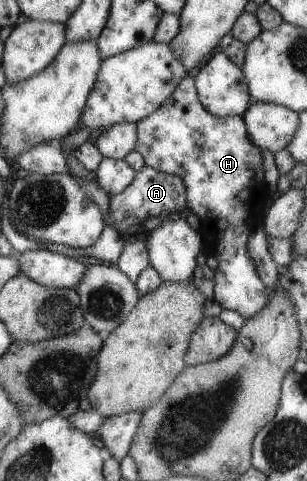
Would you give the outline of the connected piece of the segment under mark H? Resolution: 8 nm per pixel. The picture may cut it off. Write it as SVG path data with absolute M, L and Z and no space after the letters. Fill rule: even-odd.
M186 75L158 110L135 123L137 140L134 150L142 154L145 165L179 176L184 181L187 206L201 220L198 232L203 246L219 262L215 271L213 300L223 309L238 312L244 320L254 318L268 304L268 287L262 282L250 258L250 238L254 227L264 220L272 192L264 179L264 152L249 137L244 117L222 118L210 114L200 102L194 78Z

